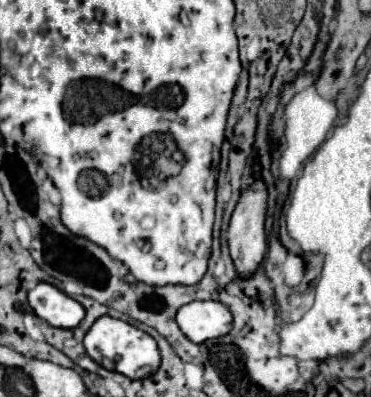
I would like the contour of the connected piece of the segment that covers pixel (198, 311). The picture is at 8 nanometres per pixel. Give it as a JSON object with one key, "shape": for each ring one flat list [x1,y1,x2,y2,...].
{"shape":[[196,300,178,310,176,322,194,344,202,344,232,330,232,312,222,302]]}

